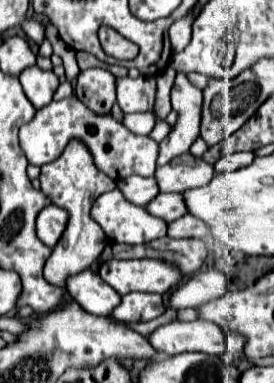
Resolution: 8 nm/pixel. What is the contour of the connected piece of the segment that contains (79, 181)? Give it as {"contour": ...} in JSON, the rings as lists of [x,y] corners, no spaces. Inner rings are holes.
{"contour":[[[77,140],[69,142],[65,152],[55,162],[41,166],[39,180],[41,180],[41,192],[49,196],[51,204],[67,210],[67,214],[69,214],[65,232],[59,238],[57,246],[53,248],[51,258],[45,264],[47,282],[51,282],[55,286],[65,286],[67,276],[79,274],[81,270],[89,268],[105,248],[105,234],[103,234],[101,226],[91,220],[89,210],[91,210],[93,202],[97,200],[97,196],[115,188],[115,182],[107,174],[97,170],[89,150]]]}

